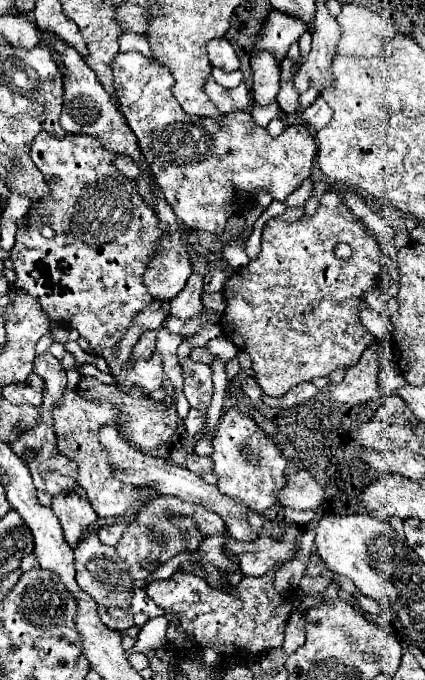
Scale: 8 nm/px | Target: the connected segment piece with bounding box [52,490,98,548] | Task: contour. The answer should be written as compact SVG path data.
M74 490L68 494L56 494L52 498L52 510L60 520L68 546L72 548L80 542L82 532L98 518L92 504Z

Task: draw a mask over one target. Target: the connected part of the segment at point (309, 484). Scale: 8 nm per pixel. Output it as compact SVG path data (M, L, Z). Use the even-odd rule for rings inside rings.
M302 470L286 478L286 488L280 490L278 502L294 510L316 510L324 502L324 490L306 470Z

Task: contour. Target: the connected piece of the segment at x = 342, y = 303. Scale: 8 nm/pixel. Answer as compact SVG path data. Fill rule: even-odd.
M330 190L324 192L320 198L316 214L311 217L301 218L295 221L294 224L272 222L270 226L264 228L264 232L262 232L262 252L258 254L258 258L252 260L246 268L238 268L238 270L232 274L232 278L224 284L224 298L228 300L228 306L226 306L226 310L224 310L224 314L222 314L222 320L220 320L224 334L226 334L240 350L244 350L244 352L248 352L248 354L252 356L252 362L254 362L254 364L252 364L252 370L256 372L258 384L260 384L260 388L262 388L264 394L280 398L280 396L284 396L292 386L296 386L296 384L300 384L300 382L306 382L306 380L310 382L310 380L314 380L314 378L318 378L318 376L328 376L330 372L332 372L332 374L328 376L328 380L330 380L332 384L336 384L336 382L340 382L340 380L344 378L344 370L350 368L350 366L354 366L354 364L360 360L362 352L368 348L368 344L374 342L374 336L372 336L372 334L366 330L366 326L362 326L362 322L360 322L360 310L366 308L364 294L366 294L368 290L378 290L378 276L382 276L382 274L386 272L386 266L388 266L386 254L382 252L382 248L378 246L378 242L374 240L374 236L372 236L370 232L366 232L366 226L362 224L362 220L360 220L358 216L354 216L354 214L346 208L346 204L342 202L342 196L340 196L338 192L330 192Z

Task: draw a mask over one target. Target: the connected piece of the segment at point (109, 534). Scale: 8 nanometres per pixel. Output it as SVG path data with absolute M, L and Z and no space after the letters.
M124 524L101 526L97 529L96 534L102 543L108 544L108 546L116 546L124 534Z

